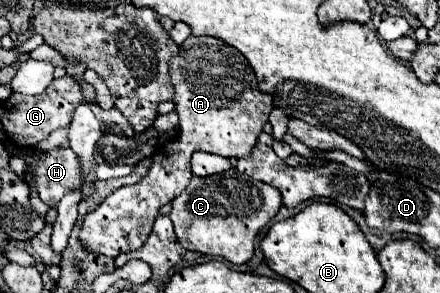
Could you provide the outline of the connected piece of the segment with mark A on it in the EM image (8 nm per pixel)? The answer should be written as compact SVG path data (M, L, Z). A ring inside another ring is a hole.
M189 36L179 46L179 54L169 62L169 76L171 76L171 82L175 88L173 102L175 102L175 112L179 114L179 136L177 136L177 140L171 138L165 144L157 146L157 150L151 156L151 168L149 168L147 176L143 176L135 186L115 190L95 210L91 210L85 216L85 220L81 224L79 240L87 252L99 252L99 254L115 258L121 252L131 252L131 250L141 248L143 242L147 240L147 236L151 234L151 228L159 214L159 208L163 204L171 202L177 194L181 194L183 188L187 188L189 178L191 178L189 160L195 150L213 152L213 154L219 154L225 158L231 158L231 156L243 158L243 156L251 154L253 146L257 144L259 134L263 132L263 124L267 122L267 116L273 108L273 100L271 100L271 96L259 92L253 68L247 64L247 60L239 52L235 52L235 48L223 44L221 40L215 40L215 38Z

